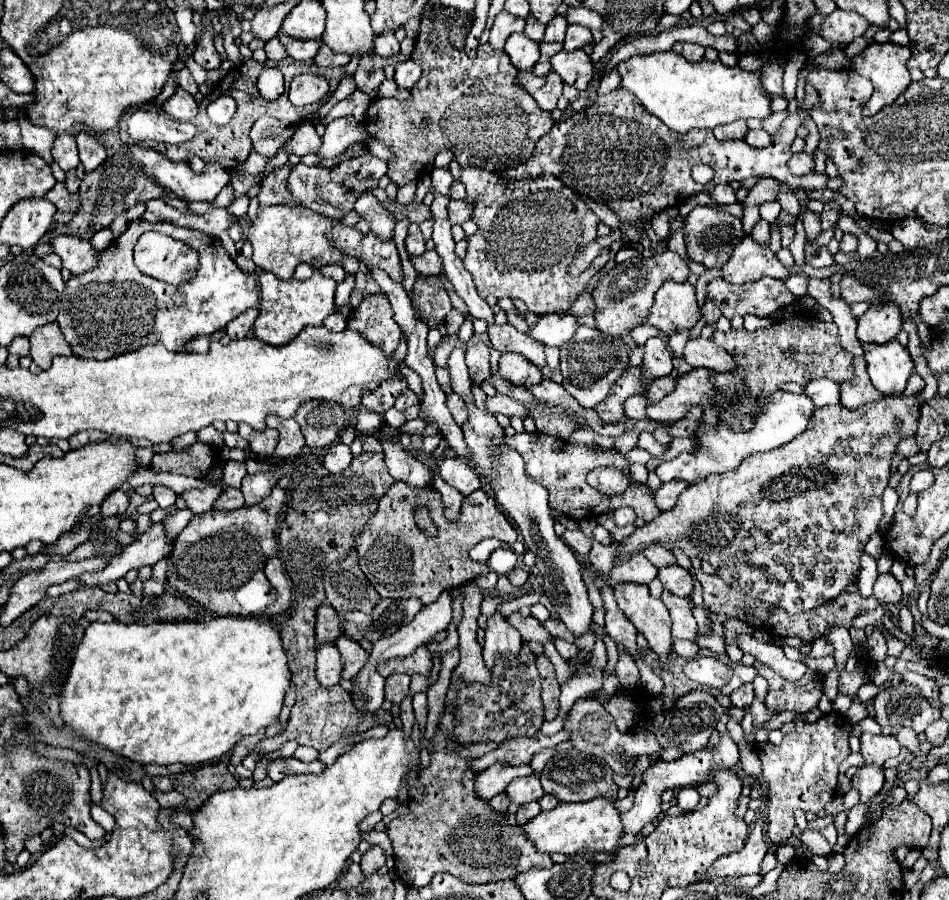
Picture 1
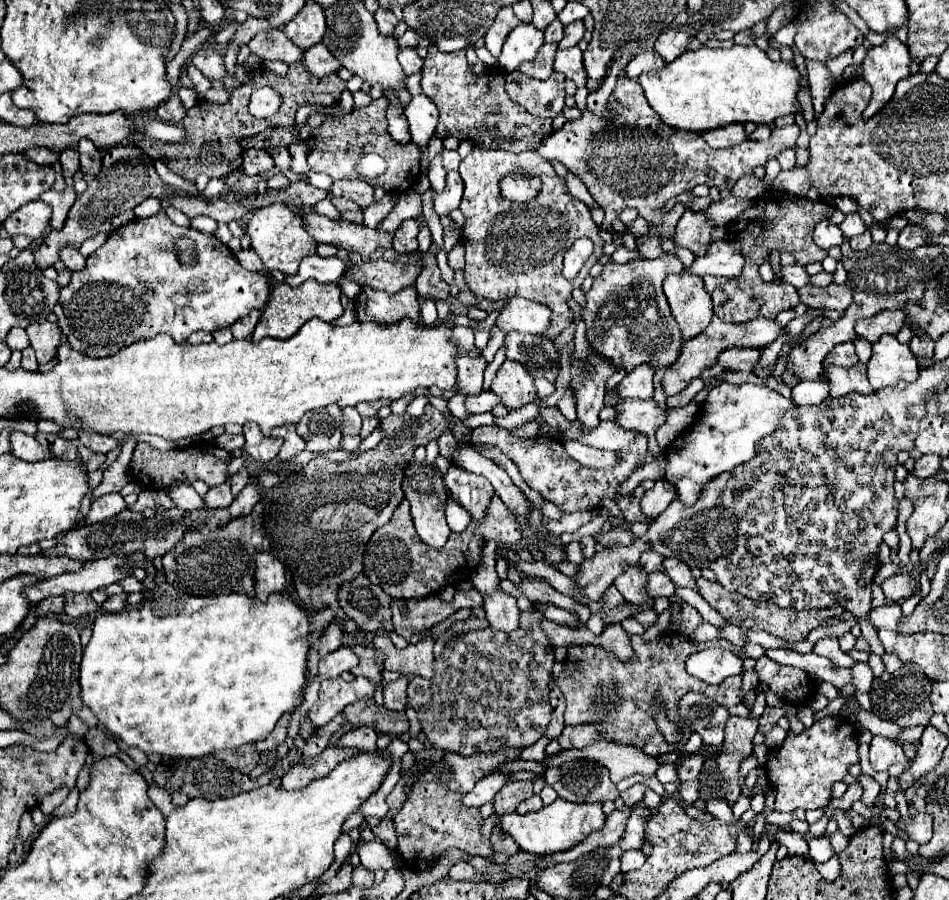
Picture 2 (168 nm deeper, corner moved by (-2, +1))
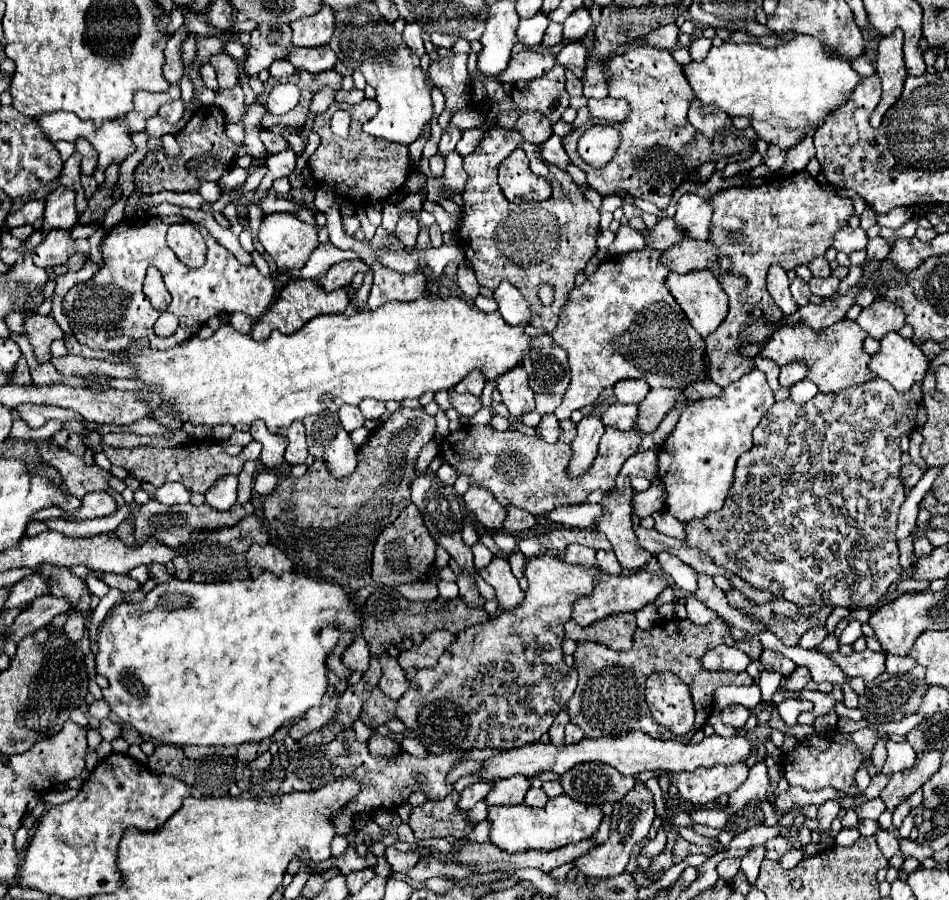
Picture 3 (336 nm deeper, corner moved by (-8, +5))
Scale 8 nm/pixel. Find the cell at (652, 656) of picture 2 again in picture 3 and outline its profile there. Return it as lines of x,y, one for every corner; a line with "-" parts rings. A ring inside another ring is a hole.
714,618
704,626
698,626
690,620
668,620
660,622
650,630
636,630
634,646
628,652
618,652
606,648
598,642
580,642
574,652
574,668
578,670
578,688
568,702
570,722
580,726
586,738
604,738
604,736
620,736
632,730
642,730
654,738
664,738
664,727
658,726
642,700
644,682
656,670
674,672
682,682
690,686
694,706
696,706
696,724
694,731
679,737
680,742
688,743
694,732
702,728
712,712
712,696
718,686
731,685
748,686
754,682
748,672
708,672
702,668
702,656
714,646
734,646
740,648
748,658
758,660
762,654
762,644
758,638
748,636
744,640
734,640
730,636
730,628
722,618
-
604,674
608,674
608,714
604,714

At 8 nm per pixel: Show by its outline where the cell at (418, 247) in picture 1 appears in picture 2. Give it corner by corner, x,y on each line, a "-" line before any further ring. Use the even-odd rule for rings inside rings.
404,220
400,228
394,232
394,250
400,254
410,254
418,250
418,222
416,220

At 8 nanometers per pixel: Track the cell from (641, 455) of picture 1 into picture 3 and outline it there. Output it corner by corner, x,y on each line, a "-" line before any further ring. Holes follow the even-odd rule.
544,414
540,424
536,426
538,430
538,436
546,442
558,442
558,436
560,436
560,426
558,426
558,418
552,416
552,414

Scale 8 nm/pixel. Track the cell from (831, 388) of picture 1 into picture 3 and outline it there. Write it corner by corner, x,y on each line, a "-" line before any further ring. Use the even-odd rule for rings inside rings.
800,380
800,382
796,382
794,386
790,386
790,400
792,400
792,402
798,402
798,404
808,402
808,400
814,398
816,394
818,394
818,386
812,384
810,380

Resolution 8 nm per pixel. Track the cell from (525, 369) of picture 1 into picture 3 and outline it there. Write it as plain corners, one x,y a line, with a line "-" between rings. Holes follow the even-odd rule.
518,366
516,370
510,370
508,374
502,374
496,380
496,388
512,416
518,418
534,410
534,392
528,386
528,376
522,366

